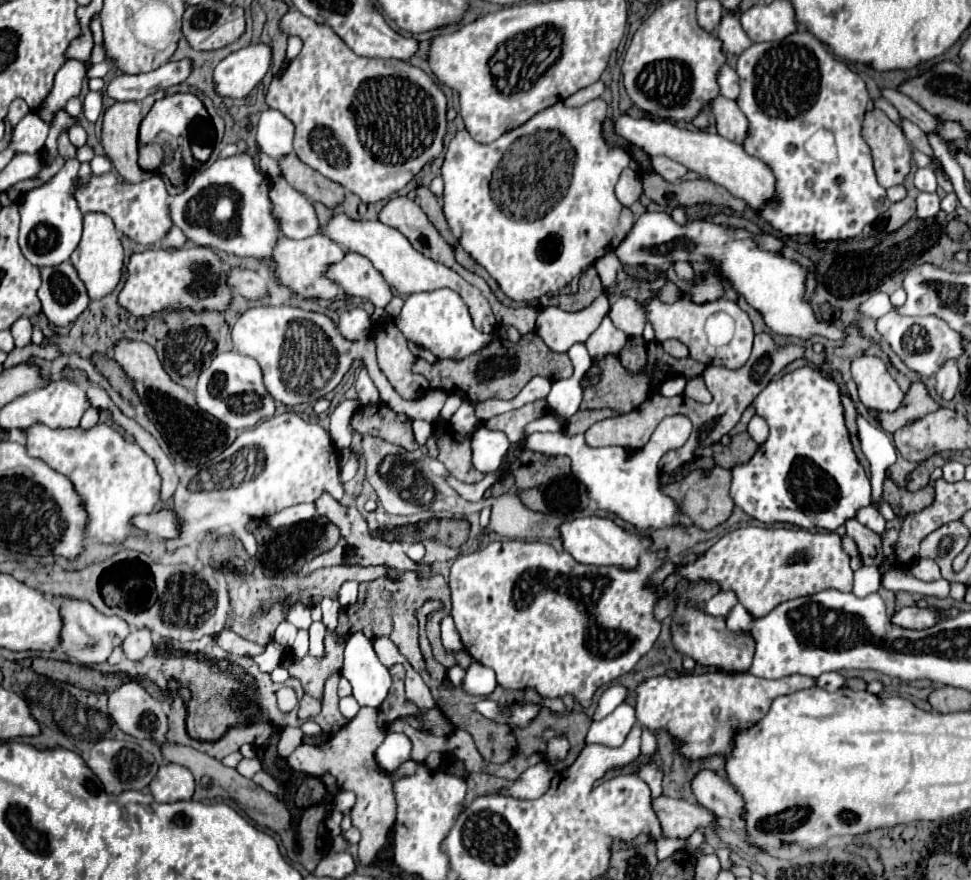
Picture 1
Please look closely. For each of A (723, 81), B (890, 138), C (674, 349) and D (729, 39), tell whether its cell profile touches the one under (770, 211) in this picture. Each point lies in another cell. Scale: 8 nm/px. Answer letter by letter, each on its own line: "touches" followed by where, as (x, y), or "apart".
A: touches (737, 81)
B: touches (871, 152)
C: apart
D: touches (743, 50)

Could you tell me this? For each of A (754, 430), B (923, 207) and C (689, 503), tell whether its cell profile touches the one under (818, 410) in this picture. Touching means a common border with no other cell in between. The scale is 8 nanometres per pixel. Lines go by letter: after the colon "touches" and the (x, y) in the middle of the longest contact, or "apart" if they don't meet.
A: touches (767, 425)
B: apart
C: touches (729, 490)

